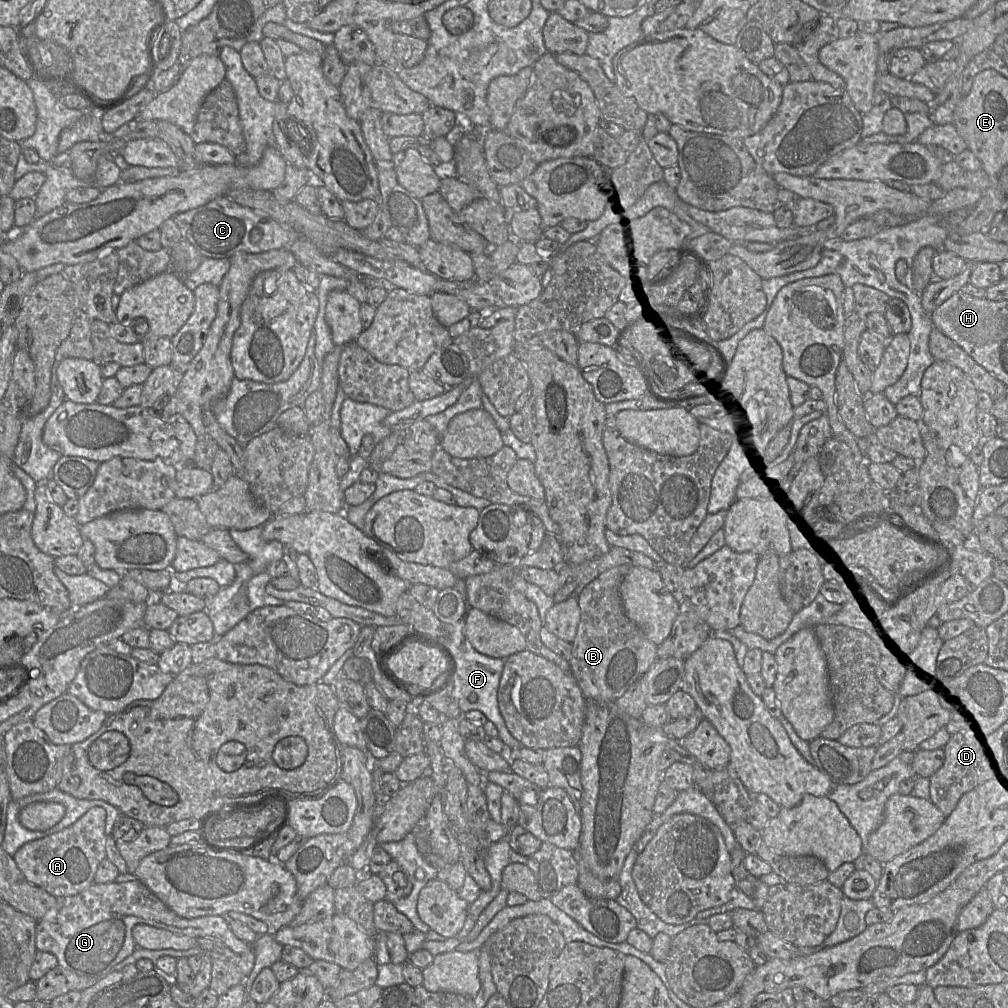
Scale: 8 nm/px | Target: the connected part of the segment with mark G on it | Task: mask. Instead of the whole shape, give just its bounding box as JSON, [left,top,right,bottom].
[36,879,252,978]

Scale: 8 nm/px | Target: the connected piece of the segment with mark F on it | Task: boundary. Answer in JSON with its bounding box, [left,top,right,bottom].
[445,618,523,751]

